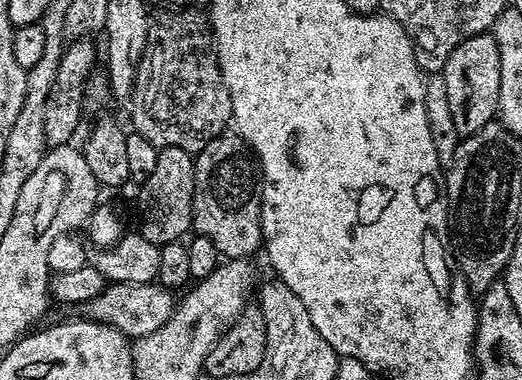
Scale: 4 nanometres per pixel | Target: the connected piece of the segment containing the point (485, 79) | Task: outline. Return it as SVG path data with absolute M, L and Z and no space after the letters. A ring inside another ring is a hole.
M484 32L478 36L468 37L455 47L448 59L445 60L441 76L446 84L448 103L451 115L454 116L458 136L469 136L494 120L499 99L499 51L492 34Z

